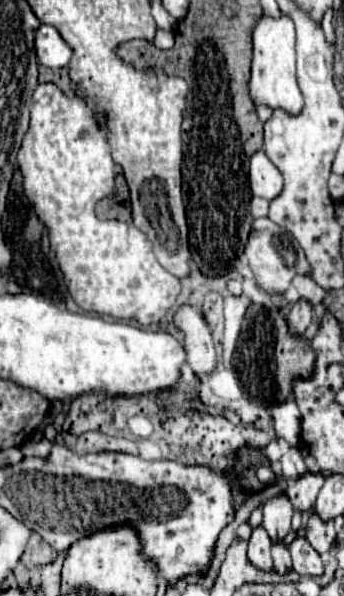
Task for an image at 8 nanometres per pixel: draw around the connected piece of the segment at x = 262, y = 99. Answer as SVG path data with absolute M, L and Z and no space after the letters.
M263 17L253 31L253 65L249 95L255 105L269 109L283 109L289 115L299 115L303 109L303 95L295 77L295 25L289 17Z

